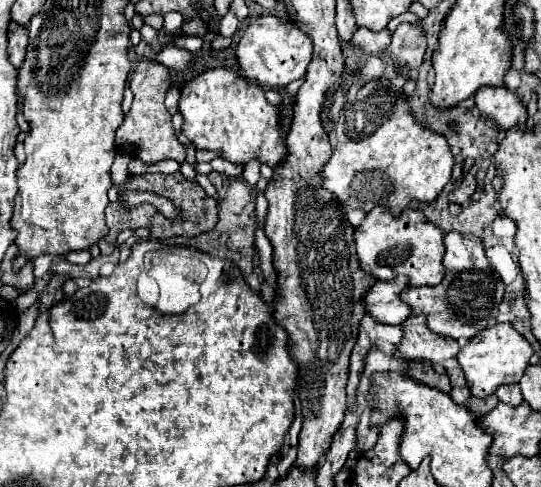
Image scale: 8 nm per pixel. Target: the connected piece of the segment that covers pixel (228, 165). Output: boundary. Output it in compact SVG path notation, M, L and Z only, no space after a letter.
M215 157L215 159L211 161L211 167L213 167L213 171L219 171L219 173L229 175L229 177L237 177L237 175L241 175L241 171L243 171L243 165L231 163L231 161L223 159L223 157Z

